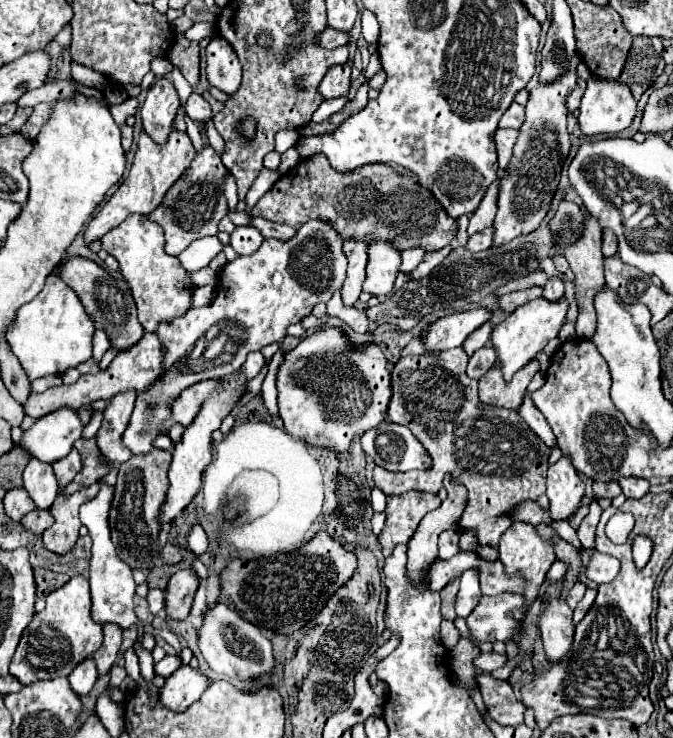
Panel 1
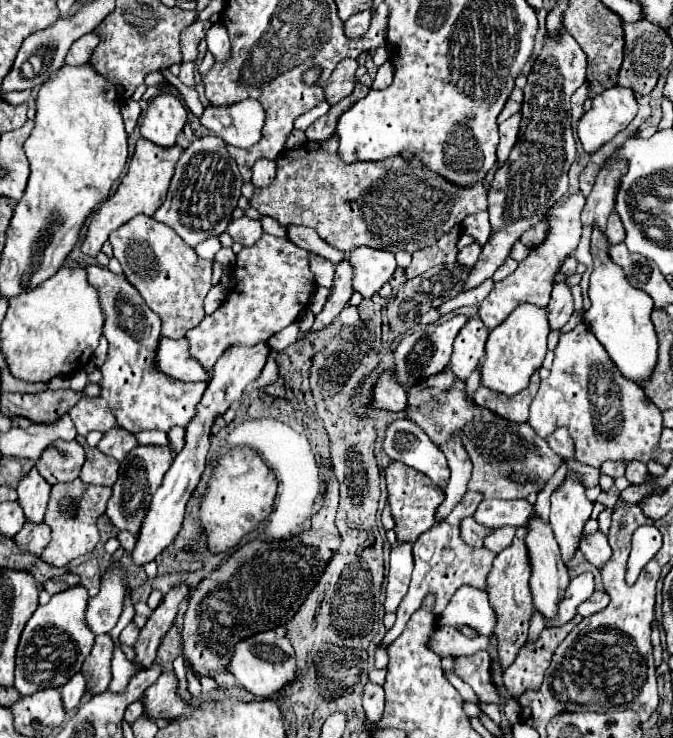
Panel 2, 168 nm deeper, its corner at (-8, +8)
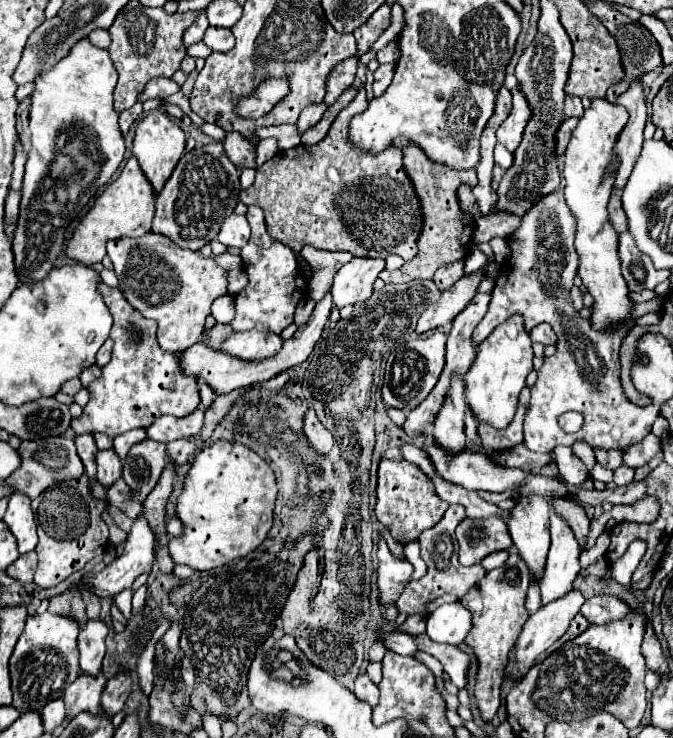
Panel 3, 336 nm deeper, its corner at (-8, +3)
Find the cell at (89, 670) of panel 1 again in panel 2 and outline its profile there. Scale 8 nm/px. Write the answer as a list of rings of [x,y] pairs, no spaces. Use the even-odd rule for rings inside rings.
[[[74,674],[74,678],[70,678],[70,682],[66,682],[62,686],[62,706],[64,710],[74,710],[80,702],[80,698],[86,692],[86,678],[82,678],[82,674]]]

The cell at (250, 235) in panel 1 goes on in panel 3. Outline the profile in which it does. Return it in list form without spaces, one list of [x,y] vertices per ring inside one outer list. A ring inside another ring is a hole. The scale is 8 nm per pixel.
[[[232,213],[220,227],[220,233],[216,237],[226,247],[244,247],[250,239],[250,225],[244,217]]]

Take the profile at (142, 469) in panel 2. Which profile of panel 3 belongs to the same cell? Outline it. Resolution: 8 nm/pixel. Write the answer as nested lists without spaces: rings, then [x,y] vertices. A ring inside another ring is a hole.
[[[152,439],[136,443],[122,463],[122,477],[126,485],[130,485],[130,489],[134,491],[132,499],[146,501],[166,465],[166,445]]]

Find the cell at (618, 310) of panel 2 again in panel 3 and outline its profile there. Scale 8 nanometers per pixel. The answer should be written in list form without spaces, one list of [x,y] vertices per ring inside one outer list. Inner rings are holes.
[[[594,99],[590,109],[584,111],[578,127],[572,131],[572,139],[566,149],[566,163],[564,163],[564,179],[566,179],[566,201],[570,209],[576,213],[578,231],[576,231],[576,251],[580,255],[578,275],[582,277],[584,287],[594,297],[590,323],[596,331],[618,331],[626,323],[634,321],[634,301],[630,299],[630,291],[626,281],[620,273],[620,259],[618,259],[618,235],[608,223],[606,205],[612,191],[612,179],[602,179],[608,163],[612,161],[614,153],[612,147],[628,123],[628,111],[622,105],[610,103],[608,99]]]

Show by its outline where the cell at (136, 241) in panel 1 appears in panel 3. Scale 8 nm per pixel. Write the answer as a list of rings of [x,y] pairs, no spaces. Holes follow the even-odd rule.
[[[146,233],[140,239],[116,239],[108,243],[108,257],[114,263],[116,277],[120,279],[120,289],[126,299],[144,315],[158,323],[158,343],[164,351],[180,353],[186,351],[190,345],[198,343],[200,333],[204,331],[204,321],[210,315],[210,305],[216,297],[226,295],[226,271],[220,269],[212,257],[202,257],[198,251],[190,251],[178,247],[172,239],[166,239],[158,233]]]

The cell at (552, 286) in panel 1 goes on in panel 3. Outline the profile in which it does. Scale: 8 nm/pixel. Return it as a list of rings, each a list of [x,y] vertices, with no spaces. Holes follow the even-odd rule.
[[[548,323],[536,325],[536,327],[530,331],[530,337],[532,337],[534,343],[542,343],[542,345],[552,345],[552,343],[556,343],[554,329],[552,329]]]

